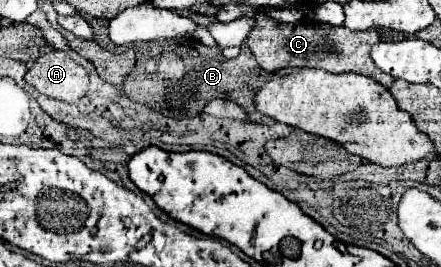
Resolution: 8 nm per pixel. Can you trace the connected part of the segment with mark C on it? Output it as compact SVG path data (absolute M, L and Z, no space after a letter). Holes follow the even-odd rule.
M256 16L256 28L252 36L248 38L248 46L252 54L256 56L258 64L266 72L276 72L280 66L280 60L284 60L286 66L310 66L310 68L322 68L332 74L344 74L350 72L350 58L362 58L368 56L368 62L374 64L370 58L370 48L380 40L378 32L352 32L348 28L332 28L322 30L318 26L310 24L280 24L276 20L270 20L266 16ZM340 60L340 70L330 70L330 64Z

